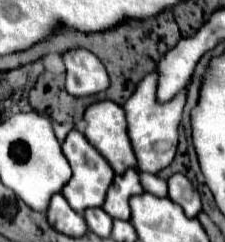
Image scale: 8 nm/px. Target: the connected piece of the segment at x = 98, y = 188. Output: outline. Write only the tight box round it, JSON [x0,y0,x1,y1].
[63,128,115,214]

